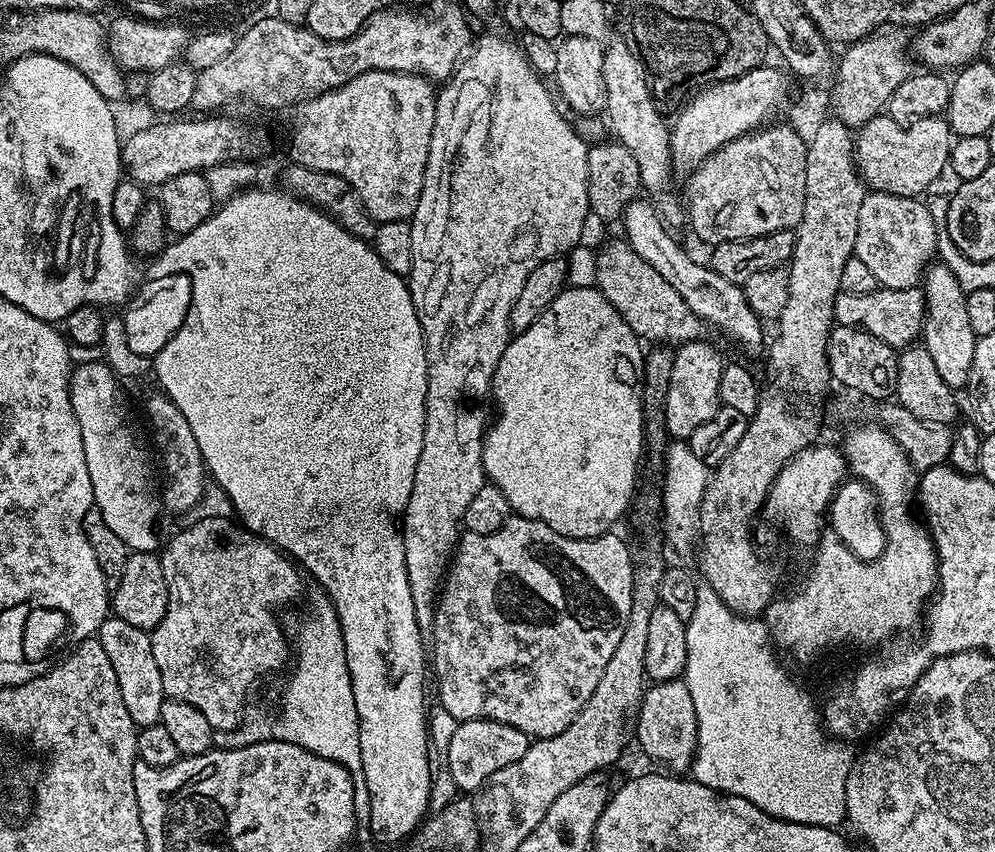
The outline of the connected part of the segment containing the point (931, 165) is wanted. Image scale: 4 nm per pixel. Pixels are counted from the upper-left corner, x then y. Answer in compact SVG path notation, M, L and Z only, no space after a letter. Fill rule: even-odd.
M881 114L870 118L865 124L861 124L855 133L854 159L856 170L859 172L861 180L873 192L920 198L925 195L923 192L949 167L948 154L953 139L954 136L949 131L947 119L943 115L922 118L912 124L903 125L894 122L891 116Z

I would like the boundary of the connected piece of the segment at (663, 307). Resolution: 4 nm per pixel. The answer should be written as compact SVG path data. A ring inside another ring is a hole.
M623 239L612 240L596 256L595 287L607 298L610 306L622 314L626 326L634 330L641 341L667 342L672 346L688 344L692 340L699 340L705 335L706 325L700 320L686 302L682 302L682 294L650 266Z

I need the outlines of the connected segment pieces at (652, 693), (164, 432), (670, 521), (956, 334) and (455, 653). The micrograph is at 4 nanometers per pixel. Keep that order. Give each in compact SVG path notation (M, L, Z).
M682 678L655 682L645 687L640 709L636 711L636 740L652 760L665 764L672 774L684 774L691 769L698 742L698 714L694 714L694 698L690 698L688 683Z
M156 390L156 393L153 394L152 397L149 398L148 401L144 404L144 412L146 415L148 415L148 424L150 427L152 427L152 440L151 443L154 445L156 443L156 448L158 451L160 451L160 460L158 456L158 464L160 467L160 464L162 467L164 467L164 476L162 472L162 504L165 509L168 508L172 512L188 512L191 510L192 507L199 505L201 501L203 501L205 495L206 495L206 483L204 484L204 480L206 481L206 469L204 467L204 459L202 458L202 450L198 450L198 442L196 439L194 439L194 430L190 430L190 422L186 422L186 418L182 418L182 410L178 410L178 406L174 406L174 402L169 396L165 396L163 391Z
M673 439L664 452L664 488L662 487L662 529L668 538L668 544L680 552L688 552L697 547L700 538L699 514L702 494L710 475L709 465L697 458L690 450L687 440Z
M942 262L928 265L922 277L924 291L924 325L922 346L934 358L934 367L942 382L953 390L967 389L970 378L970 366L974 366L974 346L977 337L970 327L968 311L966 311L966 293L954 274Z
M513 514L502 526L502 530L494 530L494 534L474 534L465 531L461 535L455 552L452 554L450 567L438 597L436 617L432 627L430 641L430 658L436 662L436 692L440 695L439 707L446 710L457 722L461 720L493 720L506 726L514 726L529 736L545 740L554 734L562 734L574 718L590 702L590 694L598 690L598 682L602 679L602 670L614 655L618 642L622 642L622 634L626 630L626 622L630 618L632 605L632 570L634 567L634 552L628 549L628 544L615 531L609 530L603 536L586 538L566 538L550 526L525 516Z

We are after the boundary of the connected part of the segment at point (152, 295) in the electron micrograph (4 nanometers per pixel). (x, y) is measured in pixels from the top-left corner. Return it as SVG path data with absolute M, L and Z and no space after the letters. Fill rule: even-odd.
M167 264L164 272L166 274L156 276L144 284L142 282L125 307L123 317L126 326L126 342L129 343L130 350L133 350L134 354L142 354L149 358L155 357L165 348L166 342L173 337L185 321L190 298L193 296L190 269L176 268Z

